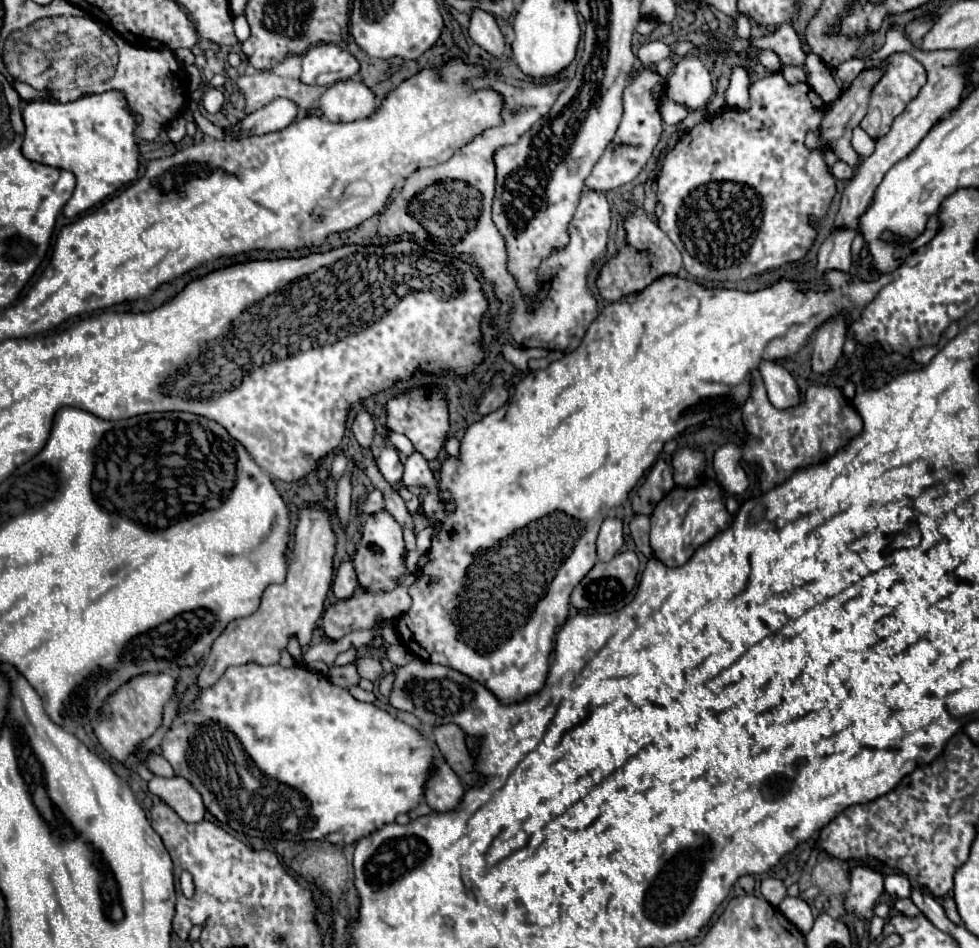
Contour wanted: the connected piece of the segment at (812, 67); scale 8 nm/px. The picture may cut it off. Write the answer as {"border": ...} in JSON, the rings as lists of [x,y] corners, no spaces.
{"border":[[[812,51],[806,53],[806,67],[810,71],[808,73],[808,85],[810,85],[810,89],[816,91],[818,97],[826,105],[832,105],[840,97],[842,89],[836,85],[830,67],[816,53],[812,53]]]}

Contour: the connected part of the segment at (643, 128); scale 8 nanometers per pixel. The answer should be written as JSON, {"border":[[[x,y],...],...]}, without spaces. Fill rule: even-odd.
{"border":[[[646,69],[626,87],[622,123],[616,131],[616,137],[610,141],[610,145],[606,149],[606,155],[602,155],[602,159],[598,161],[598,165],[592,169],[590,177],[586,179],[588,189],[610,191],[610,189],[616,189],[620,185],[626,185],[650,161],[650,157],[654,153],[654,147],[658,145],[660,135],[662,135],[662,117],[660,117],[660,111],[658,111],[660,107],[658,107],[658,101],[650,93],[656,83],[664,83],[664,79],[658,73]]]}

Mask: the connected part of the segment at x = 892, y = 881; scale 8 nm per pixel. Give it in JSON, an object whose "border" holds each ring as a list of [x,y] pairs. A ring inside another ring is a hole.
{"border":[[[898,873],[896,875],[888,875],[884,879],[884,885],[886,885],[886,891],[888,891],[888,895],[892,899],[908,899],[910,897],[912,885],[910,885],[906,875],[898,875]]]}

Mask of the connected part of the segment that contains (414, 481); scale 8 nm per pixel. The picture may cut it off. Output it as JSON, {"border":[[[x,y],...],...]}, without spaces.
{"border":[[[414,451],[406,459],[406,463],[404,463],[404,477],[402,477],[400,483],[406,485],[406,487],[418,485],[418,487],[426,487],[426,489],[438,489],[438,481],[436,481],[436,477],[430,471],[428,461],[418,451]]]}

